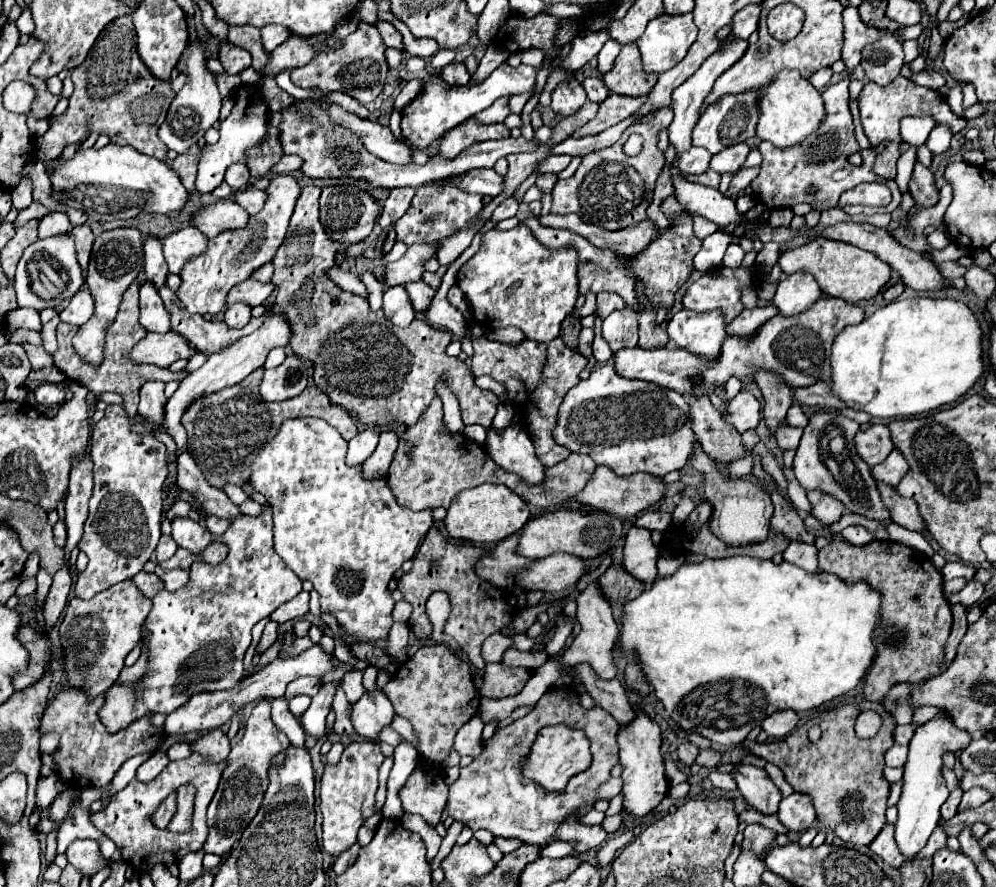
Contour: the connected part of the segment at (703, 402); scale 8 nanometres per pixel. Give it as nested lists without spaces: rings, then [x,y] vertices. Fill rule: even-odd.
[[[689,398],[689,412],[693,422],[693,432],[699,438],[705,452],[713,458],[725,462],[745,456],[745,448],[741,446],[741,434],[733,432],[729,424],[723,422],[721,414],[709,398]]]

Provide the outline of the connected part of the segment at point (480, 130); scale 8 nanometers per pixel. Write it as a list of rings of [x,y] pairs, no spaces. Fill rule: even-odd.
[[[469,118],[461,122],[453,132],[447,132],[439,142],[437,150],[443,158],[453,160],[457,154],[465,152],[471,144],[499,138],[499,124],[479,124],[477,120]]]

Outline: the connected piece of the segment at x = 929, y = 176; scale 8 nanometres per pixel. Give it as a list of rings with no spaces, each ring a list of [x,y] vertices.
[[[921,162],[915,164],[913,178],[909,182],[909,192],[915,198],[917,208],[931,208],[939,202],[939,190],[935,186],[935,176]]]

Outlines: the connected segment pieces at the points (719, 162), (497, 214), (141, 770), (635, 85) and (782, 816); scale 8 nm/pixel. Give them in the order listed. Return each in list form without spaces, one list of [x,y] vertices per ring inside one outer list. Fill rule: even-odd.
[[[735,144],[725,148],[725,152],[719,152],[717,156],[711,158],[709,168],[715,170],[717,174],[737,174],[739,168],[743,166],[745,158],[749,154],[749,146],[747,144]]]
[[[511,196],[511,198],[505,198],[505,200],[497,206],[497,210],[493,212],[491,220],[493,220],[493,222],[501,222],[501,220],[505,220],[505,218],[511,218],[511,216],[517,214],[517,208],[519,208],[519,202],[517,202],[513,196]]]
[[[163,752],[153,754],[145,764],[141,764],[137,769],[137,780],[141,780],[141,782],[149,782],[149,780],[153,780],[153,778],[155,778],[167,764],[169,764],[167,754],[163,754]]]
[[[636,43],[622,47],[615,60],[613,72],[605,74],[605,84],[619,96],[645,96],[657,82],[657,76],[643,70],[640,52]]]
[[[793,792],[791,796],[781,800],[781,808],[777,816],[785,824],[785,828],[791,832],[805,832],[807,828],[813,826],[817,818],[813,800],[809,800],[809,796],[799,792]]]

